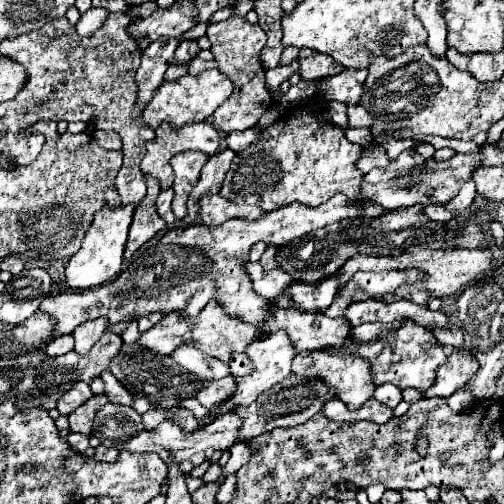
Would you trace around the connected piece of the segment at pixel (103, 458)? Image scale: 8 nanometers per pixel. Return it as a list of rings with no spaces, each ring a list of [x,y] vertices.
[[[103,444],[95,448],[95,460],[97,460],[97,462],[115,462],[117,456],[119,456],[119,452],[115,452],[115,450],[111,450],[111,448],[105,448]]]

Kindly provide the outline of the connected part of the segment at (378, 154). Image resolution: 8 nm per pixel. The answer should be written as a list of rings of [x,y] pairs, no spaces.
[[[369,146],[365,150],[365,156],[363,160],[357,162],[357,166],[363,170],[363,174],[367,174],[371,168],[377,168],[377,166],[387,166],[389,164],[389,156],[385,152],[383,146]]]

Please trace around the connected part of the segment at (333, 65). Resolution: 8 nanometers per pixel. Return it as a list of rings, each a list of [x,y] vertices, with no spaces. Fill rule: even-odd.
[[[303,48],[299,54],[299,74],[306,81],[321,80],[321,78],[329,78],[335,76],[343,70],[343,66],[339,62],[335,62],[331,56],[317,52],[317,50],[309,50]]]

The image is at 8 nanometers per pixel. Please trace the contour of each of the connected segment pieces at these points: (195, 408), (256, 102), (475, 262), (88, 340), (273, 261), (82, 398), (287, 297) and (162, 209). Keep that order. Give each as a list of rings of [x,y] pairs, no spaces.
[[[186,398],[185,400],[181,400],[181,406],[191,410],[194,416],[199,421],[201,428],[207,426],[208,424],[214,421],[214,417],[210,414],[210,412],[202,406],[196,399],[194,398]]]
[[[233,16],[225,22],[211,24],[207,28],[207,38],[211,42],[211,52],[215,56],[215,62],[219,64],[219,72],[225,74],[235,84],[231,98],[215,110],[213,122],[221,132],[249,130],[257,124],[263,112],[271,106],[271,94],[265,86],[265,68],[259,58],[267,42],[267,34],[257,24],[249,24],[241,16]]]
[[[443,248],[443,250],[421,250],[413,256],[365,256],[365,254],[357,254],[353,258],[349,258],[339,270],[337,276],[339,280],[339,290],[343,286],[347,286],[347,282],[353,278],[355,272],[379,272],[379,270],[405,270],[405,268],[417,268],[419,272],[427,274],[427,280],[419,280],[415,284],[403,284],[399,286],[395,292],[397,294],[385,294],[383,302],[395,302],[395,300],[413,300],[417,304],[427,304],[427,300],[431,296],[437,298],[445,298],[445,296],[453,296],[457,292],[461,292],[465,286],[469,286],[471,282],[475,282],[487,268],[489,268],[489,252],[487,250],[465,250],[465,248]]]
[[[95,318],[95,320],[87,320],[81,326],[77,326],[73,330],[73,338],[75,338],[75,352],[77,354],[87,354],[93,344],[101,338],[101,334],[105,332],[105,328],[109,326],[107,318]]]
[[[269,246],[261,258],[261,264],[263,264],[263,270],[269,272],[269,270],[275,270],[279,268],[279,262],[277,262],[277,254],[279,254],[279,246]]]
[[[77,382],[69,392],[65,392],[59,400],[57,400],[57,410],[61,414],[71,414],[75,408],[79,408],[83,402],[87,402],[87,398],[91,398],[93,393],[89,384],[85,382]]]
[[[283,292],[281,296],[277,296],[273,300],[267,300],[267,304],[269,304],[269,310],[271,312],[275,312],[279,308],[293,308],[293,300],[291,300],[291,294],[289,292]]]
[[[169,188],[169,190],[163,190],[161,194],[159,194],[159,198],[157,198],[157,212],[159,212],[159,216],[167,222],[167,224],[173,224],[177,218],[175,218],[175,214],[173,214],[173,210],[171,210],[171,200],[173,200],[173,190]]]

